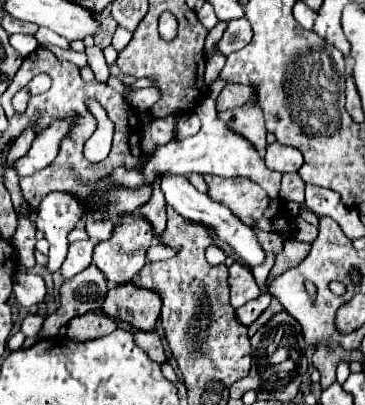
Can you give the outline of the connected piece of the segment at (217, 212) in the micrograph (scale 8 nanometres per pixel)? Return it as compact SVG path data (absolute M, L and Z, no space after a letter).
M172 173L162 175L162 179L160 179L160 189L162 189L162 193L164 193L164 197L166 197L166 203L168 203L170 207L174 207L174 209L176 209L182 217L186 217L188 221L194 221L194 223L200 223L200 221L202 221L202 223L206 223L208 227L212 227L212 229L218 233L218 237L222 237L222 241L226 241L226 243L236 251L236 255L240 255L242 259L248 261L250 267L256 267L256 265L260 265L260 263L264 261L264 251L262 251L260 243L256 241L254 229L248 227L248 225L244 225L240 219L234 219L232 211L230 211L226 205L222 205L222 203L210 199L208 195L200 193L200 191L188 181L188 177L184 177L184 175L172 175Z

